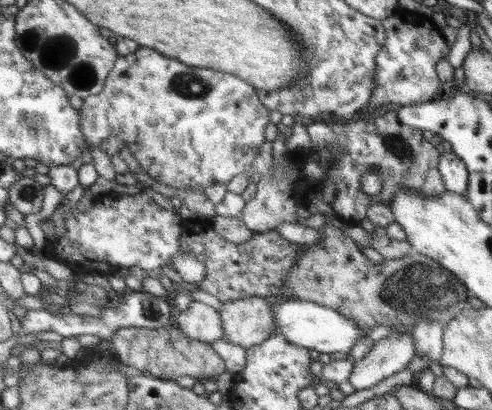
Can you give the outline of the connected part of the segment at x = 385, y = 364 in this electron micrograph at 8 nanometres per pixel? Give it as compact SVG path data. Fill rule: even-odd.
M412 330L401 332L399 336L388 335L379 340L368 355L353 363L348 382L354 390L370 388L385 378L407 368L407 364L416 357L416 347Z

